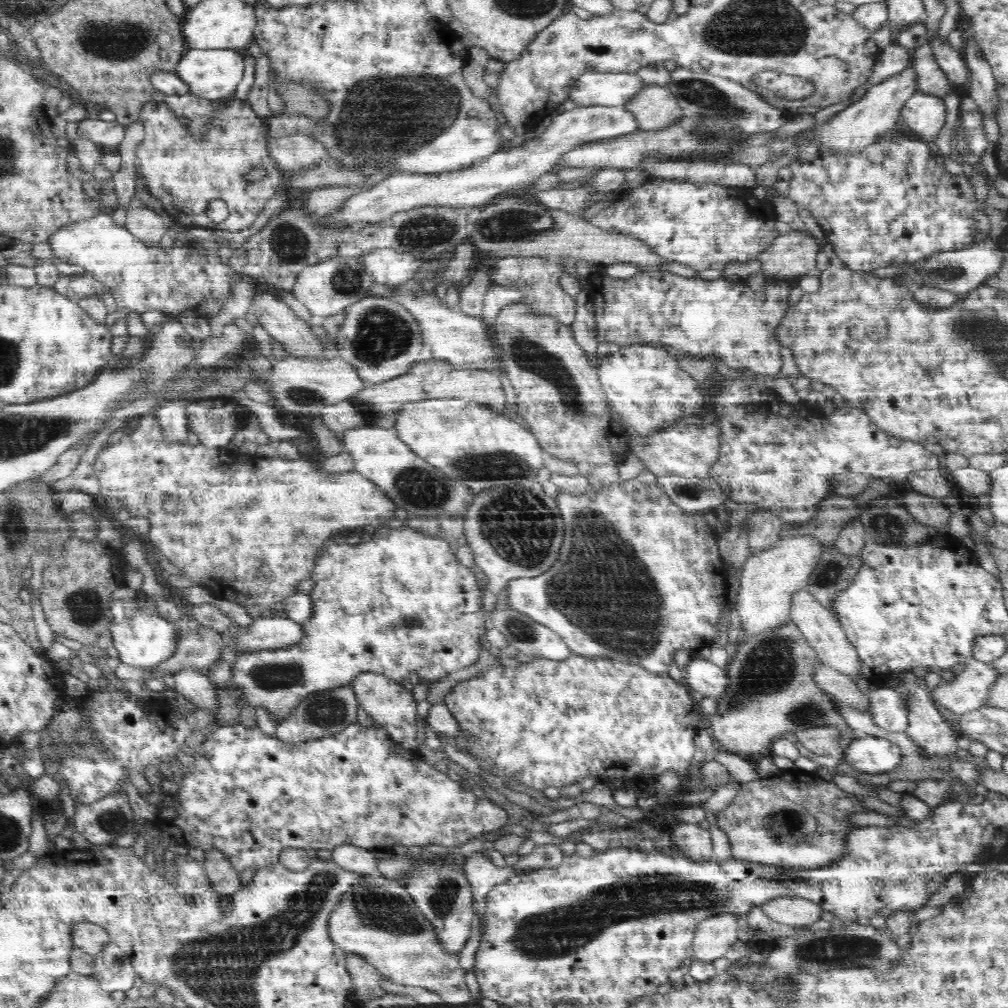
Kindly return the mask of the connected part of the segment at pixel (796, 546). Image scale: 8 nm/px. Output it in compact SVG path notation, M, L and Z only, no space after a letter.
M810 536L779 539L774 545L748 558L741 571L740 588L734 607L738 611L742 631L741 642L752 635L771 631L789 620L793 595L807 589L808 578L825 552L823 545Z

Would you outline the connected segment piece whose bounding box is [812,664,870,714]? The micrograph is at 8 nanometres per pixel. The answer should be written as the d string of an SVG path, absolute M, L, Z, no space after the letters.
M820 664L815 671L814 681L818 687L831 696L836 703L847 704L860 712L870 714L869 695L863 694L854 682L854 678Z

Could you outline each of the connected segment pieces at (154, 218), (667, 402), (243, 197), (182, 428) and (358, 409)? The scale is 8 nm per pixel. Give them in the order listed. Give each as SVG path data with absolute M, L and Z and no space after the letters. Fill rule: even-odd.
M135 200L127 210L125 226L136 239L156 247L160 247L167 229L166 222L158 213Z
M631 344L618 347L614 354L601 358L601 363L597 367L597 375L610 406L628 422L629 438L645 437L657 433L664 430L662 425L665 422L676 422L677 419L690 416L692 413L704 414L700 408L704 408L706 404L704 400L708 396L702 395L698 390L698 382L686 371L680 369L675 355L656 345Z
M233 97L226 99L232 99L232 102L214 114L214 118L207 126L207 133L203 134L201 139L194 139L190 136L188 126L178 119L176 112L173 112L168 104L155 101L146 104L138 118L138 121L144 125L145 137L137 146L135 168L136 173L144 177L150 194L158 199L170 216L180 218L187 226L188 222L192 220L190 226L196 224L196 226L204 226L204 228L212 226L214 229L238 232L238 230L252 226L254 220L258 218L258 214L264 210L264 204L272 196L278 194L278 188L280 188L280 182L282 182L285 172L279 170L276 161L268 153L268 145L266 145L267 120L257 116L246 101ZM260 167L267 171L266 176L260 182L248 182L245 178L246 173L253 168ZM214 198L224 200L228 207L229 214L220 223L214 223L205 213L210 200L214 200Z
M178 398L162 402L156 408L156 417L161 426L163 435L171 442L187 442L188 419L186 403L188 399Z
M432 358L416 362L410 368L410 372L404 375L367 386L348 400L318 407L317 414L321 416L324 426L327 426L338 436L349 428L368 425L394 429L397 412L403 407L403 404L431 398L474 401L481 405L486 404L487 407L500 412L500 414L506 412L507 405L506 392L494 370L488 372L488 369L455 369L448 361Z

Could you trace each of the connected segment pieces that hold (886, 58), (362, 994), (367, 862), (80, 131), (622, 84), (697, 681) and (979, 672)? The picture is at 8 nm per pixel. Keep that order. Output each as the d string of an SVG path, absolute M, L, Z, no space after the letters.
M897 42L896 44L891 43L886 49L880 50L874 71L867 81L870 87L907 70L913 60L913 52L914 50L905 48Z
M347 953L345 961L347 971L350 973L352 979L354 992L360 1001L365 1003L366 1001L378 998L378 996L384 996L384 989L382 989L382 985L380 985L383 976L371 964L368 964L367 960L364 960L360 955Z
M341 844L331 850L331 858L338 866L360 873L362 876L381 874L377 867L378 861L369 849L352 844Z
M85 119L77 124L77 138L86 137L92 140L105 151L118 149L119 144L124 140L126 127L117 121L103 122L102 120Z
M585 73L569 90L569 98L577 107L601 105L622 108L644 88L646 84L636 73Z
M696 654L682 673L685 677L685 685L691 686L696 692L708 698L720 700L730 686L726 670Z
M972 658L950 682L932 689L931 698L960 716L984 706L990 698L990 686L1000 676L992 664Z

